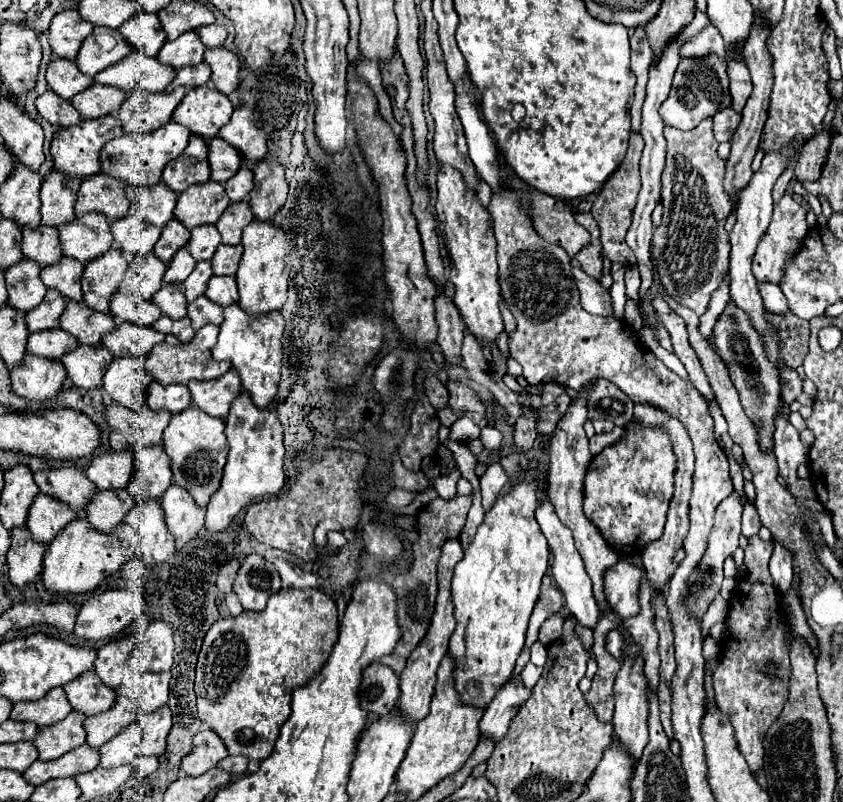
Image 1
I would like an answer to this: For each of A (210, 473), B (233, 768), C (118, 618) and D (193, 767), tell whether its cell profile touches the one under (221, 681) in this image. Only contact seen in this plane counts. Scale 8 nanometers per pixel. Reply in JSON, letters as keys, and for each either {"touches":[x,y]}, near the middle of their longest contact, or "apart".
{"A":"apart","B":{"touches":[239,755]},"C":"apart","D":{"touches":[219,736]}}

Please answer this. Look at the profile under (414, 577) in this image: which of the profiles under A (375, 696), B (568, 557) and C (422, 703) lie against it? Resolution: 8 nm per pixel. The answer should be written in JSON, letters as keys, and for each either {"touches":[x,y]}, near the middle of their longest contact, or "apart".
{"A":{"touches":[389,667]},"B":"apart","C":{"touches":[434,602]}}

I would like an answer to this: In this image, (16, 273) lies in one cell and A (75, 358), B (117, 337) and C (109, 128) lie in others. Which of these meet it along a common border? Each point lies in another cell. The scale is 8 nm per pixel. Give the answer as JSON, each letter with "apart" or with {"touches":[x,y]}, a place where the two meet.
{"A":"apart","B":"apart","C":"apart"}

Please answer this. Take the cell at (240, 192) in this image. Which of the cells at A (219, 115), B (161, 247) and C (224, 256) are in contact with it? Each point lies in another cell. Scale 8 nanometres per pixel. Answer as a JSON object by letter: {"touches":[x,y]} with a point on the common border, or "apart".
{"A":"apart","B":"apart","C":"apart"}

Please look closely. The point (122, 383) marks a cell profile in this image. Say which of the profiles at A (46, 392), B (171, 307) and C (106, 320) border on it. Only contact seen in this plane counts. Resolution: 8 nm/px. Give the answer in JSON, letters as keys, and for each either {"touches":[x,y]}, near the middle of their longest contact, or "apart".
{"A":"apart","B":"apart","C":"apart"}

